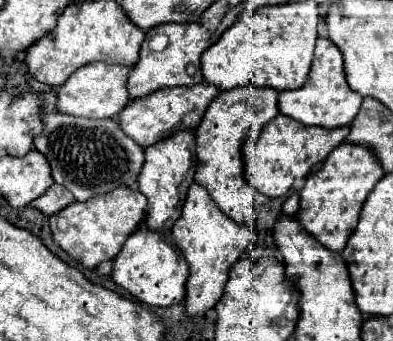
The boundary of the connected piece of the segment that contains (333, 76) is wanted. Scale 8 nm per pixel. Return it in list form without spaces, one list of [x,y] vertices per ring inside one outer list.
[[[319,37],[315,45],[315,57],[309,71],[309,79],[303,87],[281,91],[279,93],[279,111],[291,119],[297,119],[305,125],[319,125],[319,127],[343,127],[349,125],[355,115],[359,113],[363,97],[359,93],[353,93],[345,81],[343,71],[343,57],[337,45],[333,45],[327,37]]]

